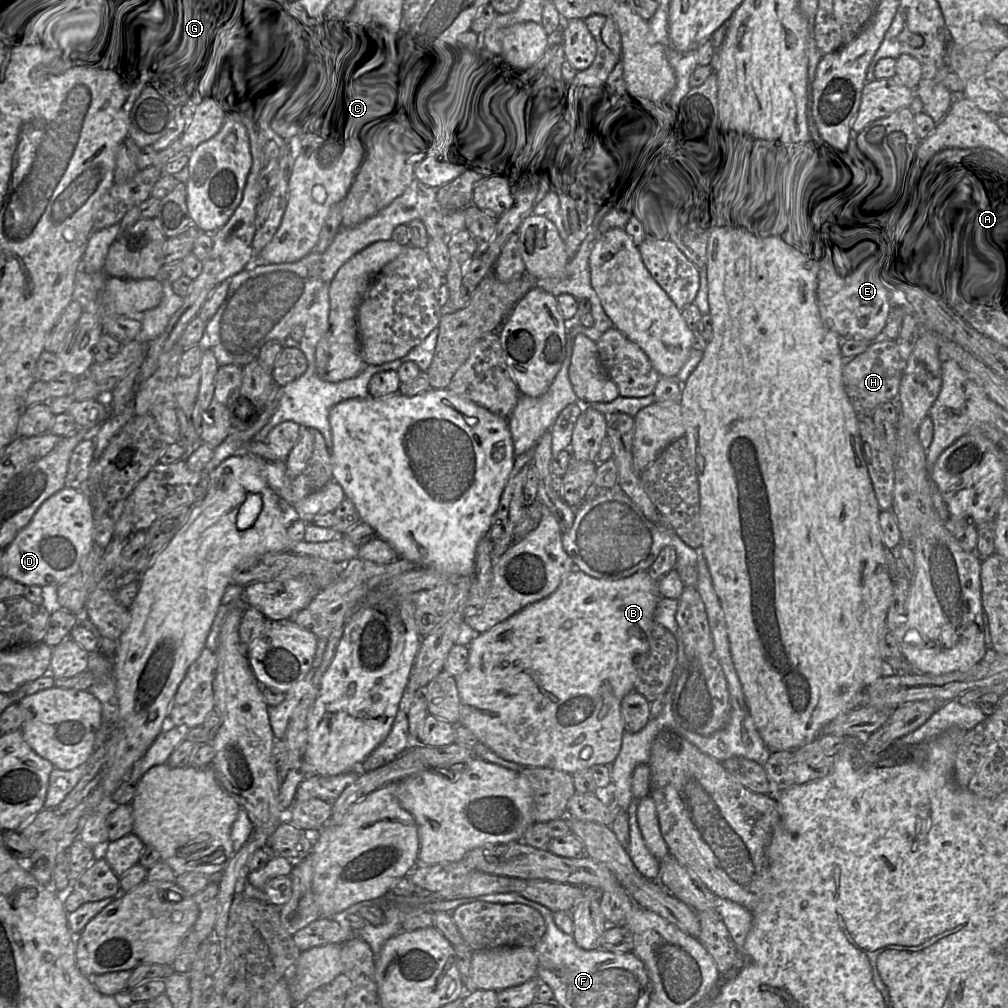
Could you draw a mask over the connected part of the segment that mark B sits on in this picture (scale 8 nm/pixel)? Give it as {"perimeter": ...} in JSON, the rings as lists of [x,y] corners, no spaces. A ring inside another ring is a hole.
{"perimeter":[[[575,568],[563,578],[551,595],[528,605],[489,631],[480,633],[468,645],[469,658],[466,668],[455,677],[460,699],[459,724],[466,726],[479,742],[489,747],[499,757],[523,767],[551,768],[573,774],[597,764],[612,765],[620,752],[625,732],[621,702],[627,693],[634,690],[636,677],[634,658],[649,648],[650,633],[655,623],[654,612],[662,597],[658,591],[657,581],[659,580],[654,580],[648,571],[639,571],[622,579],[608,580],[589,576]]]}

